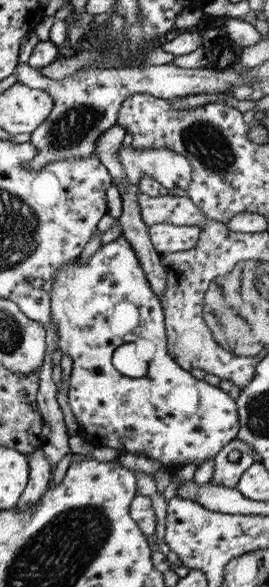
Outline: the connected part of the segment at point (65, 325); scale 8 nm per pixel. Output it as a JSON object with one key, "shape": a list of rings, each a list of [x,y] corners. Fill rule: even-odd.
{"shape":[[[120,236],[110,243],[102,244],[101,248],[90,258],[90,262],[82,264],[79,257],[69,261],[67,265],[63,265],[59,269],[57,277],[52,284],[48,285],[51,297],[51,316],[50,319],[59,333],[58,349],[62,353],[67,353],[72,358],[72,374],[70,379],[70,387],[68,388],[69,405],[72,408],[74,417],[78,422],[82,432],[92,442],[94,448],[109,447],[118,451],[118,453],[134,453],[144,455],[150,459],[156,459],[164,465],[164,471],[174,471],[188,465],[188,463],[204,464],[206,460],[215,457],[229,442],[236,439],[239,431],[238,407],[235,403],[235,395],[222,391],[219,387],[209,385],[205,380],[194,378],[188,371],[182,369],[177,361],[167,352],[167,333],[165,330],[165,313],[159,297],[152,291],[148,283],[146,274],[142,269],[141,262],[138,261],[137,253],[133,250],[133,246],[124,237]],[[138,339],[150,339],[156,343],[158,347],[158,357],[154,355],[154,359],[150,361],[150,367],[147,368],[146,377],[142,379],[130,379],[120,375],[114,368],[112,356],[114,350],[123,343],[138,341]]]}

